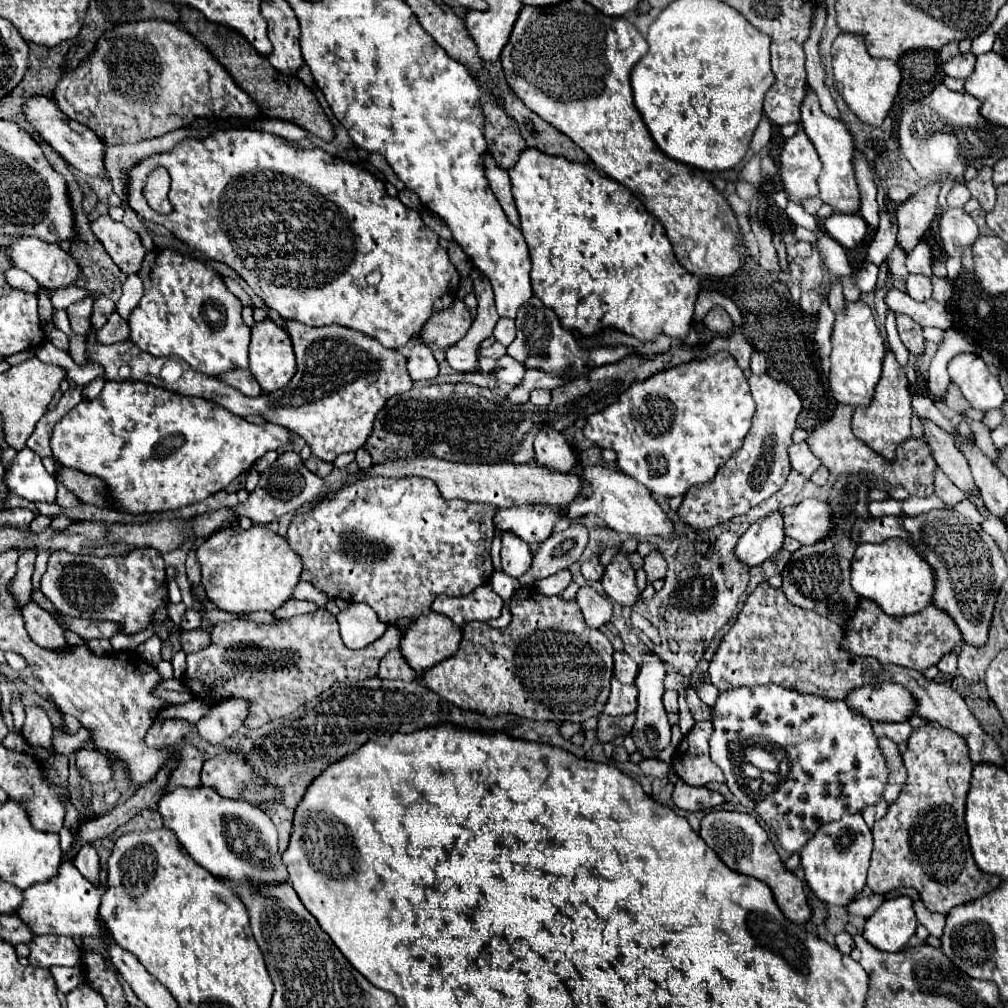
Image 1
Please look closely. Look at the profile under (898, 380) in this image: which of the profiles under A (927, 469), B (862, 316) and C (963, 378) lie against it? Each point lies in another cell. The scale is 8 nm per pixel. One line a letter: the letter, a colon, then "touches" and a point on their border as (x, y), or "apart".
A: touches (866, 443)
B: touches (876, 383)
C: apart

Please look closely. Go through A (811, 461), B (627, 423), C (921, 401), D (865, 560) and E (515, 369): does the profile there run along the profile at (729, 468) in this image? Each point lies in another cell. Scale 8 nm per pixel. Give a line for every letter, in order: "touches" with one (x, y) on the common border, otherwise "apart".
A: touches (788, 457)
B: touches (742, 441)
C: apart
D: apart
E: apart

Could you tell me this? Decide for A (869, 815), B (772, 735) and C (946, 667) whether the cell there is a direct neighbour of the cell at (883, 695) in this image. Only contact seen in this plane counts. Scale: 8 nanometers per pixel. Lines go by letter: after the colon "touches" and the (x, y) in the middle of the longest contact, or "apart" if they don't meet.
A: apart
B: touches (856, 711)
C: apart

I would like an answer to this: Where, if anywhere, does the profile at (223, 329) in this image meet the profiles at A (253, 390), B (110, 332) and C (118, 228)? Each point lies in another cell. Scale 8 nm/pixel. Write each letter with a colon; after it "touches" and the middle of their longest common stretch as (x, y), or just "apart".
A: touches (231, 370)
B: touches (129, 329)
C: touches (142, 263)

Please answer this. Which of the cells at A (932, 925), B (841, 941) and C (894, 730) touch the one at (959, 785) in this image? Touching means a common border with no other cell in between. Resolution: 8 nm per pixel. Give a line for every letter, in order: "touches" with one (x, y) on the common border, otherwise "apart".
A: touches (931, 910)
B: apart
C: touches (908, 739)

